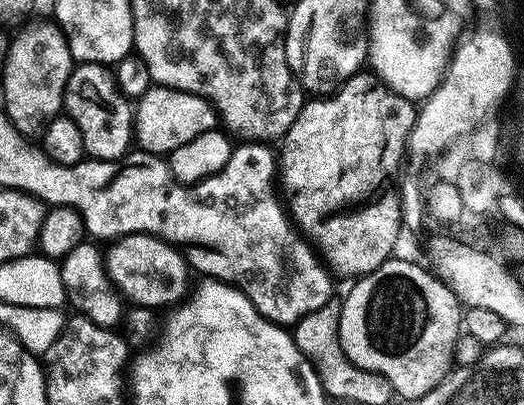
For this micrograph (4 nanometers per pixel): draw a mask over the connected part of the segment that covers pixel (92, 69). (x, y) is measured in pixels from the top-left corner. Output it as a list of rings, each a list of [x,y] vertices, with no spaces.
[[[77,63],[65,90],[64,114],[83,133],[85,154],[90,159],[121,159],[134,142],[133,113],[130,100],[121,92],[114,72],[100,63]]]

